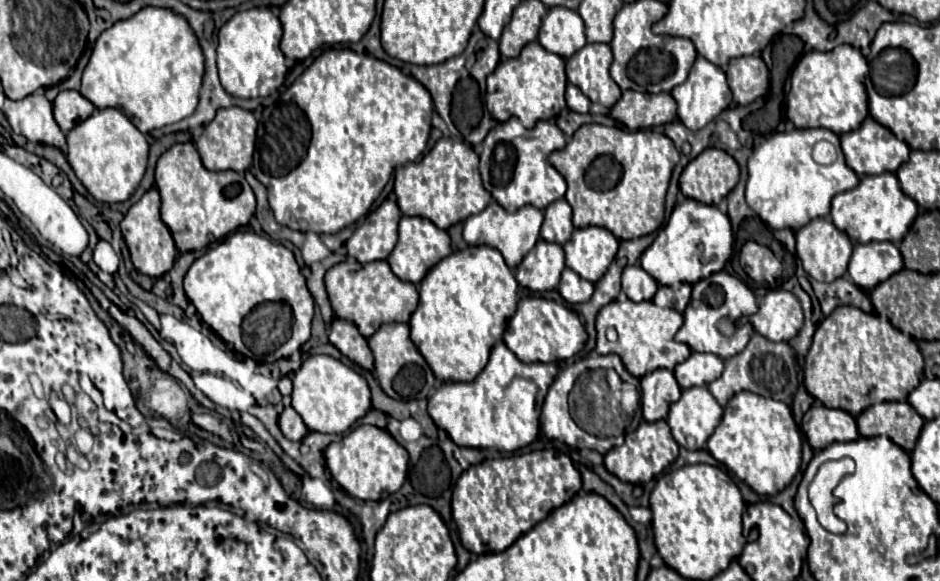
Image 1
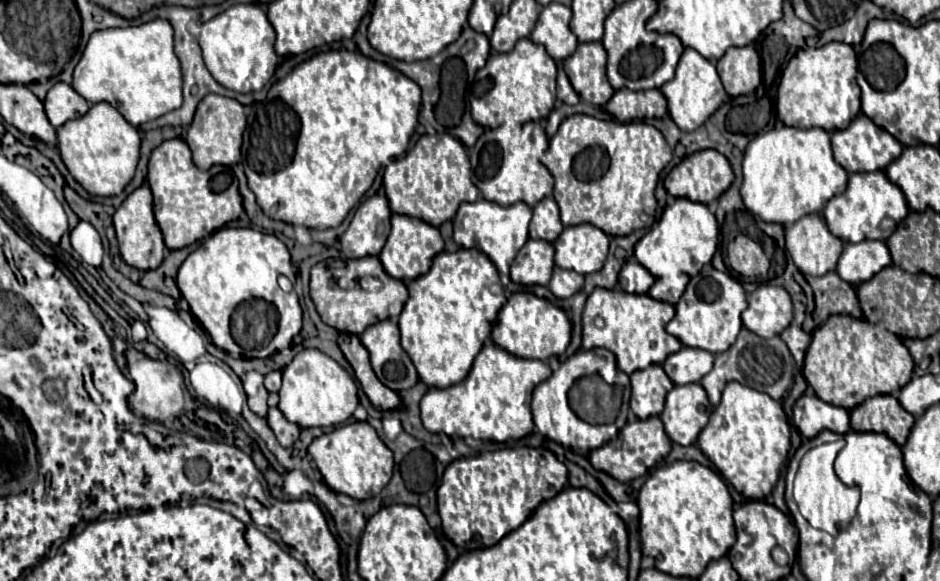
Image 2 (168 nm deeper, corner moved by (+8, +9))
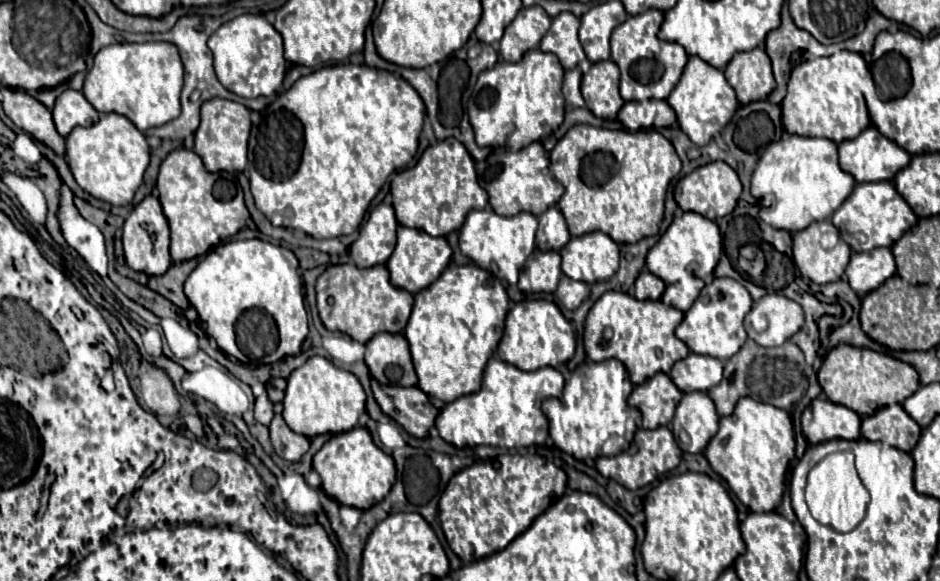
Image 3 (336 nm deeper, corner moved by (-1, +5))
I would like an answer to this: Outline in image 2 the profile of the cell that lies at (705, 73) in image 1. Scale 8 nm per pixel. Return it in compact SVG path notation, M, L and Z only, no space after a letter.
M685 48L685 52L681 54L681 60L679 60L675 78L671 82L663 84L661 92L663 92L665 100L667 100L669 116L673 118L673 122L683 132L697 130L729 98L727 92L723 90L723 84L719 80L719 74L717 74L715 66L707 58L703 58L699 52L695 52L693 48Z

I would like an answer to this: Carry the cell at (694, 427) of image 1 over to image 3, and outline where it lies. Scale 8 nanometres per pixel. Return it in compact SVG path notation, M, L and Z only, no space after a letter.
M706 392L684 394L672 420L672 432L678 446L692 454L704 452L718 430L718 418L714 402Z

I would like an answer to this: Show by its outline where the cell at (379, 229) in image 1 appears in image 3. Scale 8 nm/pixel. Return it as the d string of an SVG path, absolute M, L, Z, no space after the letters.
M378 204L368 222L360 228L358 240L350 246L350 258L358 268L386 264L396 246L398 220L390 204Z

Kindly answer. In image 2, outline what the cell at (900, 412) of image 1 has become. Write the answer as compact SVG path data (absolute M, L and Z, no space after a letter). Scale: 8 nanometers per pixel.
M879 394L851 412L851 428L855 432L881 432L887 434L897 446L903 446L915 418L889 394Z

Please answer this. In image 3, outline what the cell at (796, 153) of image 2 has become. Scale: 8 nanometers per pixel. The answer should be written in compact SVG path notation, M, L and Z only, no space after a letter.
M782 134L780 140L768 144L766 150L762 152L758 166L754 168L754 174L751 177L750 191L752 196L760 202L760 206L766 206L766 208L760 208L760 218L766 224L778 230L798 232L816 220L832 218L832 214L840 208L840 204L854 190L854 184L856 184L854 176L844 172L838 164L836 142L828 138L806 138L806 136L796 136L796 134Z

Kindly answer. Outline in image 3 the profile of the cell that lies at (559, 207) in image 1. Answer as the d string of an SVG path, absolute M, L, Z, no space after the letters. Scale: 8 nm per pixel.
M552 206L538 218L536 246L540 250L560 250L570 240L570 232L562 212Z

